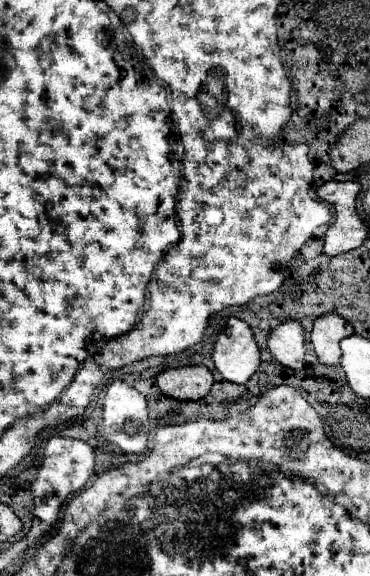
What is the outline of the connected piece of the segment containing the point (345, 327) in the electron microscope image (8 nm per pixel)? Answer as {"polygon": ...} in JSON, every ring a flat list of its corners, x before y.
{"polygon":[[322,314,312,328,310,340,316,356,322,364,338,364,340,362,340,340,354,334,350,322,346,322,340,314]]}

